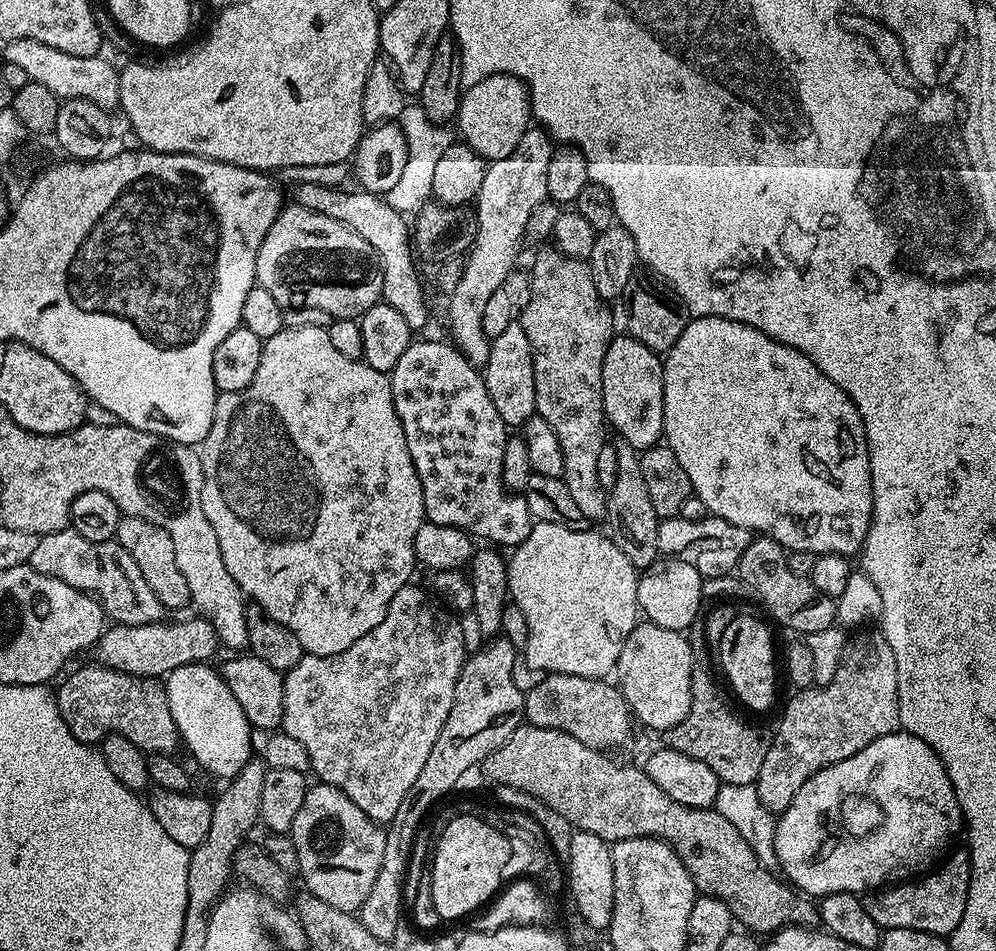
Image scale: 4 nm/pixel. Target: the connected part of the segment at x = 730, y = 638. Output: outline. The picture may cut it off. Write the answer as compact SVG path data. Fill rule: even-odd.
M740 614L734 618L734 622L727 627L722 635L722 640L718 647L720 653L720 668L724 671L724 676L728 679L728 684L732 687L732 692L749 708L752 712L764 712L776 700L776 664L778 668L778 652L776 656L776 644L772 641L772 632L756 616L746 616Z

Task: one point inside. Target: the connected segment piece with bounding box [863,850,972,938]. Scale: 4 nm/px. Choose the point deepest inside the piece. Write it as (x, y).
(935, 904)

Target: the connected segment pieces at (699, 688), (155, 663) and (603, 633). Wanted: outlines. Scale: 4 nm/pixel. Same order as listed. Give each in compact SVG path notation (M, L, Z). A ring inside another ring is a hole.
M700 666L692 669L690 694L690 714L686 714L678 726L662 733L663 747L678 750L686 754L686 758L694 758L694 762L706 762L721 784L755 784L768 749L765 737L760 737L750 725L743 724L724 705L711 674Z
M203 618L188 620L185 624L157 622L130 626L113 623L105 627L100 640L94 645L95 659L105 668L113 668L131 676L167 677L169 672L178 670L178 666L199 664L211 661L218 649L216 631L210 621Z
M535 521L527 538L511 549L507 557L508 594L526 618L534 667L541 668L544 674L557 672L599 680L615 669L622 646L638 622L638 569L614 546L611 535L586 529Z

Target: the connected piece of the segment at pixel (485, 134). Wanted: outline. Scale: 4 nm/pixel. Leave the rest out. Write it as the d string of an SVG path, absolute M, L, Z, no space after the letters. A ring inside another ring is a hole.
M494 74L490 78L482 78L482 82L467 85L460 98L460 113L456 116L455 123L460 124L463 143L471 146L486 162L501 160L510 154L522 142L522 134L526 134L530 127L532 116L532 102L528 98L528 87L517 76Z

